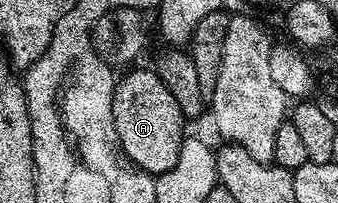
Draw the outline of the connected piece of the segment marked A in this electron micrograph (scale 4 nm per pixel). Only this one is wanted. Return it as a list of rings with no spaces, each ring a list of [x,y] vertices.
[[[129,70],[125,79],[121,78],[116,85],[114,101],[112,102],[112,112],[114,113],[114,125],[116,126],[116,142],[119,150],[126,156],[127,162],[133,168],[148,172],[153,177],[159,177],[172,171],[174,165],[182,157],[180,151],[184,147],[184,126],[186,120],[184,115],[178,109],[178,101],[170,97],[170,89],[156,76],[155,70],[132,71]]]

